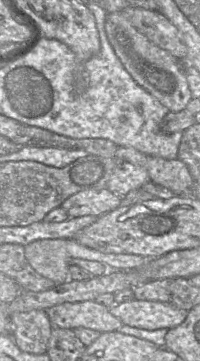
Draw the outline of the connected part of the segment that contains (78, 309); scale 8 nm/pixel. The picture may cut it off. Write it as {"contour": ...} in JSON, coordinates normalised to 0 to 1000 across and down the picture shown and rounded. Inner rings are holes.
{"contour":[[[475,831],[310,839],[225,861],[265,906],[290,909],[420,906],[520,922],[590,917],[615,900],[555,870],[540,850]]]}

